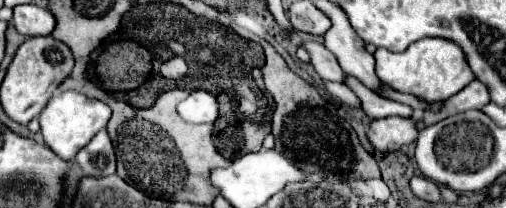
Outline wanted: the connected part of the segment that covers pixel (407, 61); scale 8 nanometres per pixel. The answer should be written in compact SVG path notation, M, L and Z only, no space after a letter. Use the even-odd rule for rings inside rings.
M423 38L413 42L405 52L389 52L385 48L377 48L373 54L377 60L377 76L385 80L391 88L401 92L413 92L415 96L425 96L425 100L447 100L459 90L463 90L469 82L473 82L475 74L467 64L467 56L455 42L443 38Z

